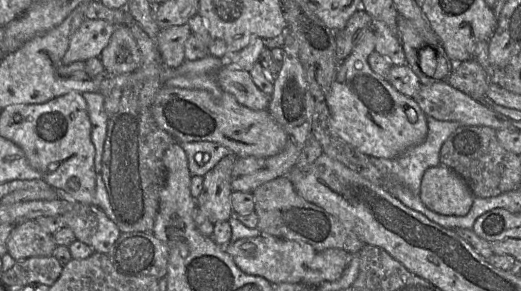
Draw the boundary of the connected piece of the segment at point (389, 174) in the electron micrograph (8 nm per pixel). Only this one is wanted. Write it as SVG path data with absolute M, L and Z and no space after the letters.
M427 116L428 132L425 140L407 149L404 153L393 159L370 157L371 162L377 167L383 176L383 185L386 178L392 179L410 189L415 195L419 195L421 180L424 172L431 167L440 164L439 150L448 137L460 127L456 121L439 121Z

